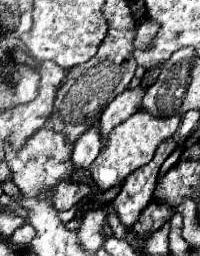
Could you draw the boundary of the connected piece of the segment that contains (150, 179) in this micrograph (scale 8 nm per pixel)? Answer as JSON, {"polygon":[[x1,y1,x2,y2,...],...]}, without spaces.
{"polygon":[[174,138,164,140,158,146,152,162,148,162,146,166,142,166,140,170,132,172,132,176,126,178,126,182,122,186,122,192,112,202,112,206,118,212,120,222,124,226,132,226,132,222,136,222,136,216,140,216,140,210,144,210,144,206,150,204,152,190,156,188,156,178,158,178,160,166,174,152,176,146,178,144,176,144]]}

